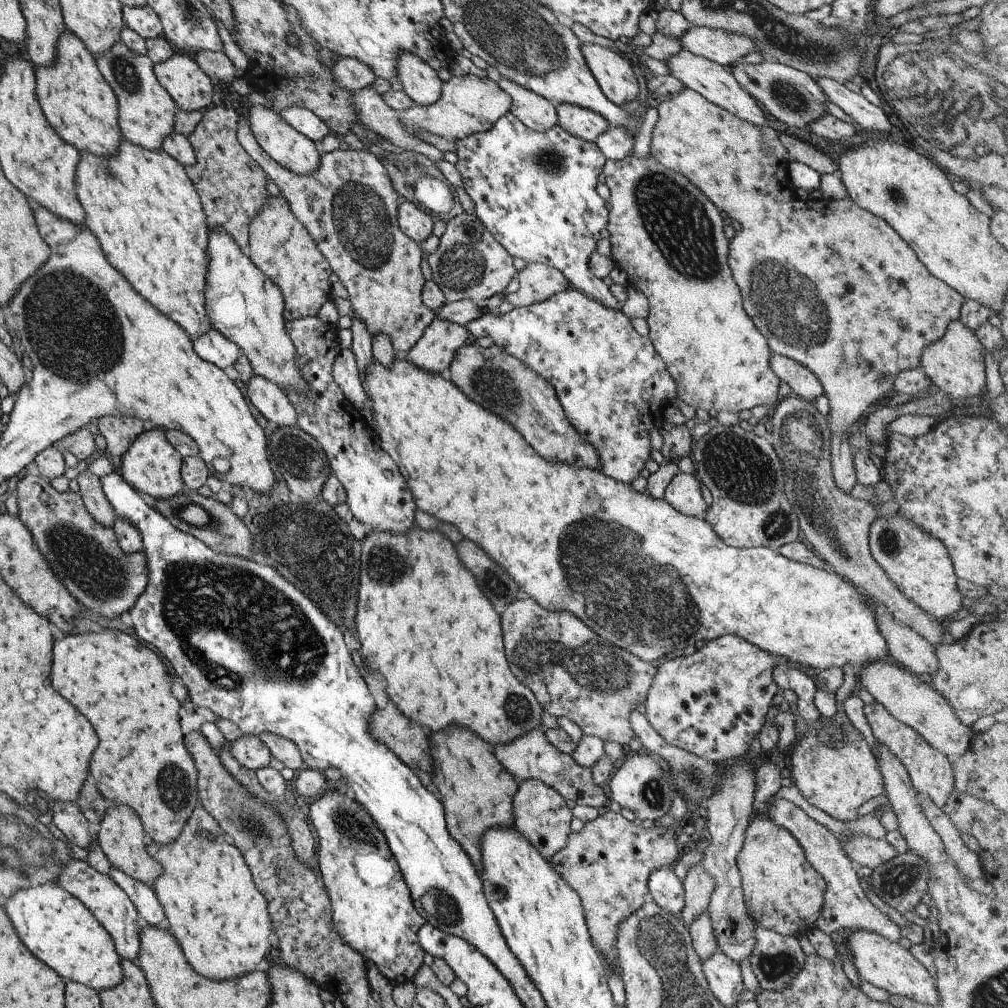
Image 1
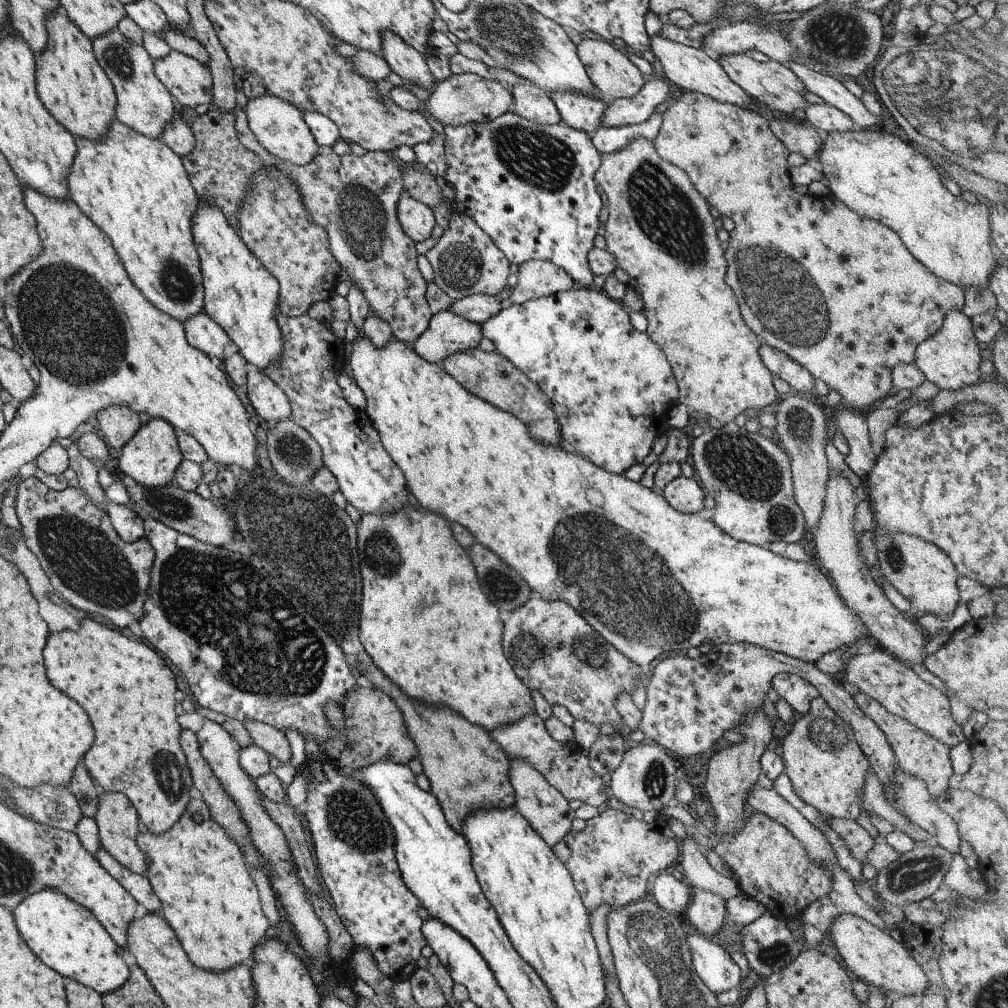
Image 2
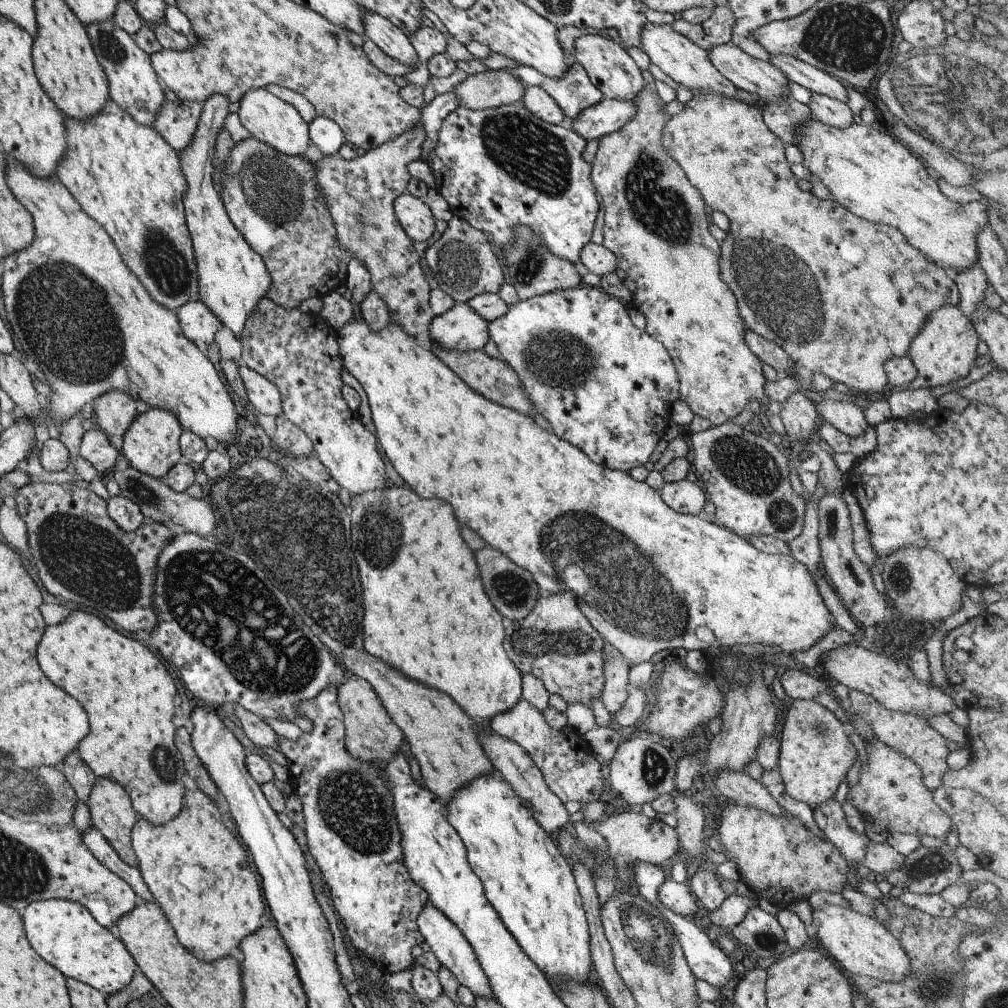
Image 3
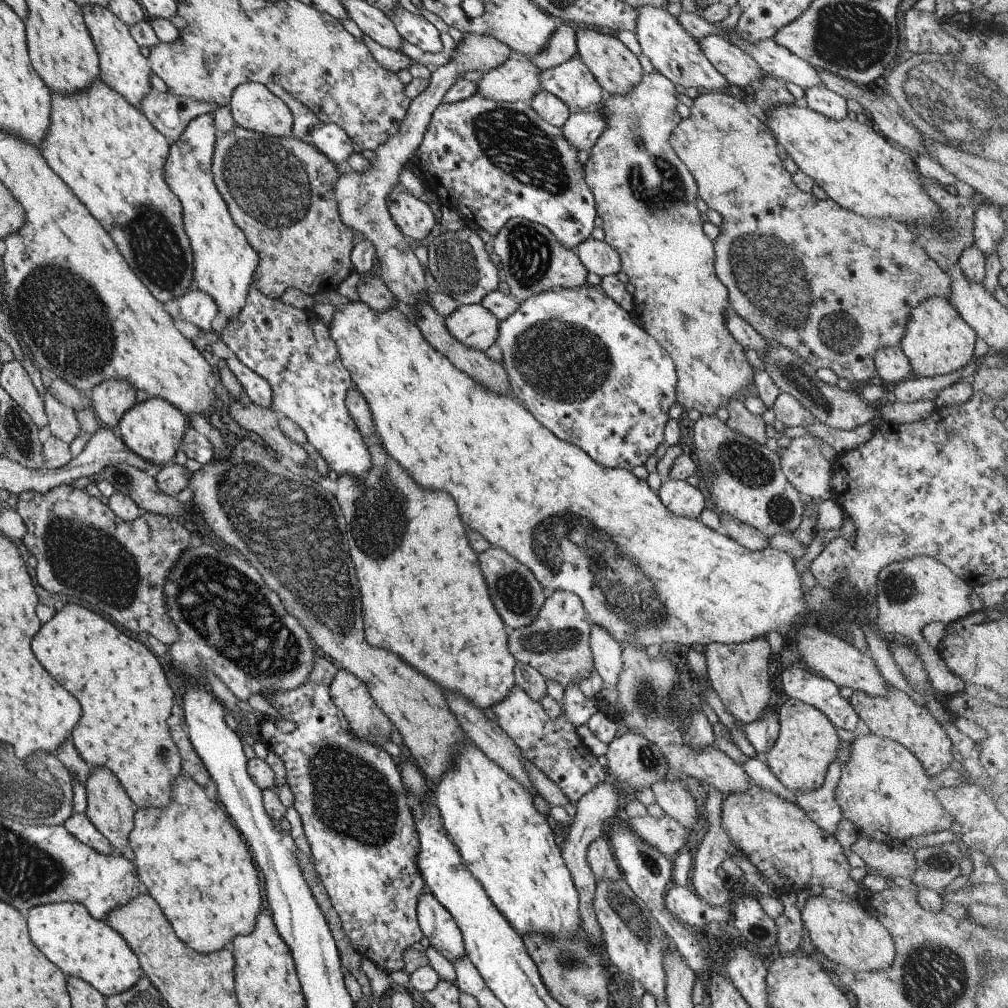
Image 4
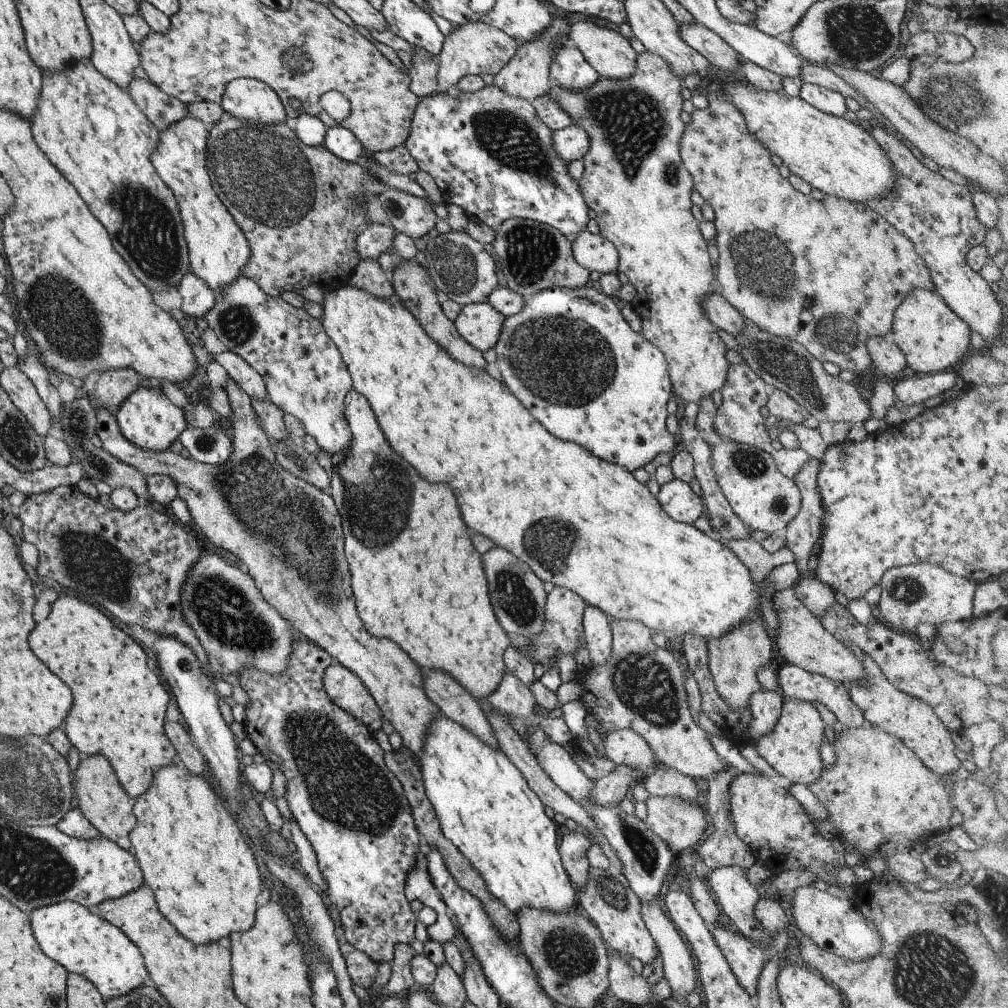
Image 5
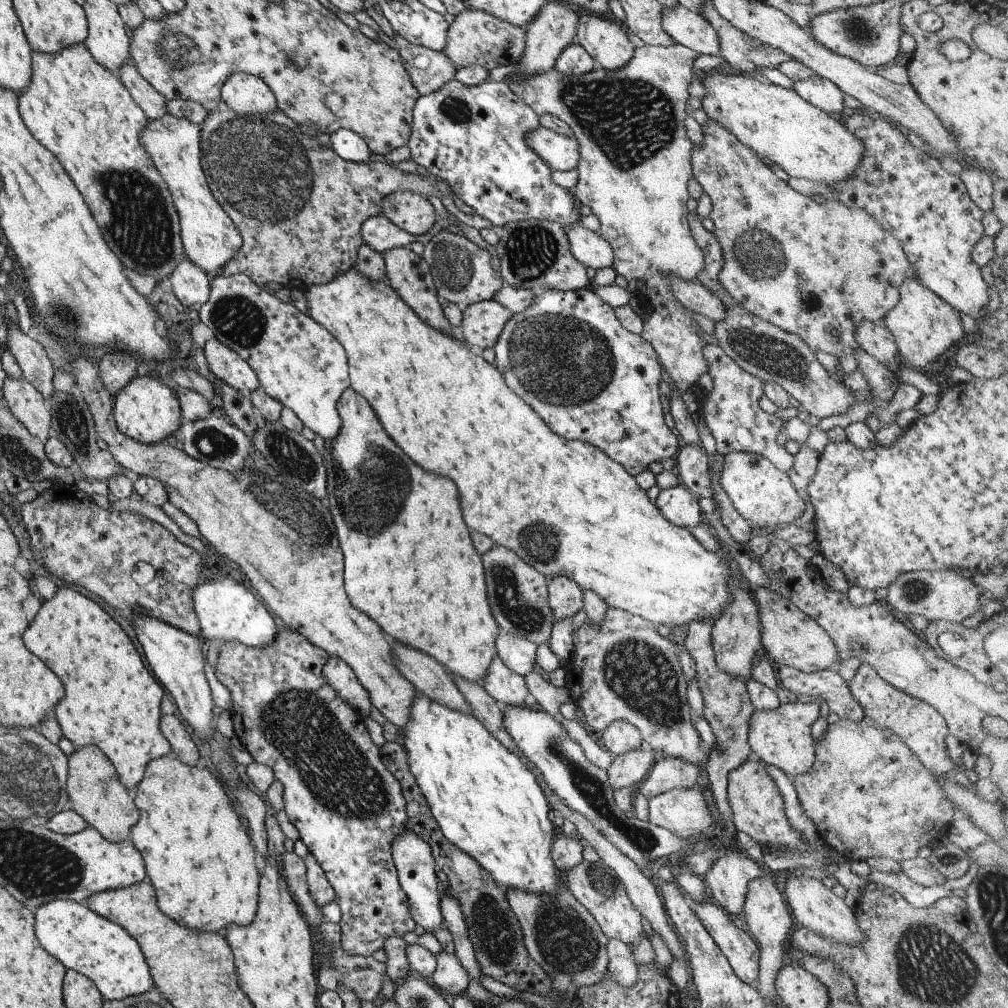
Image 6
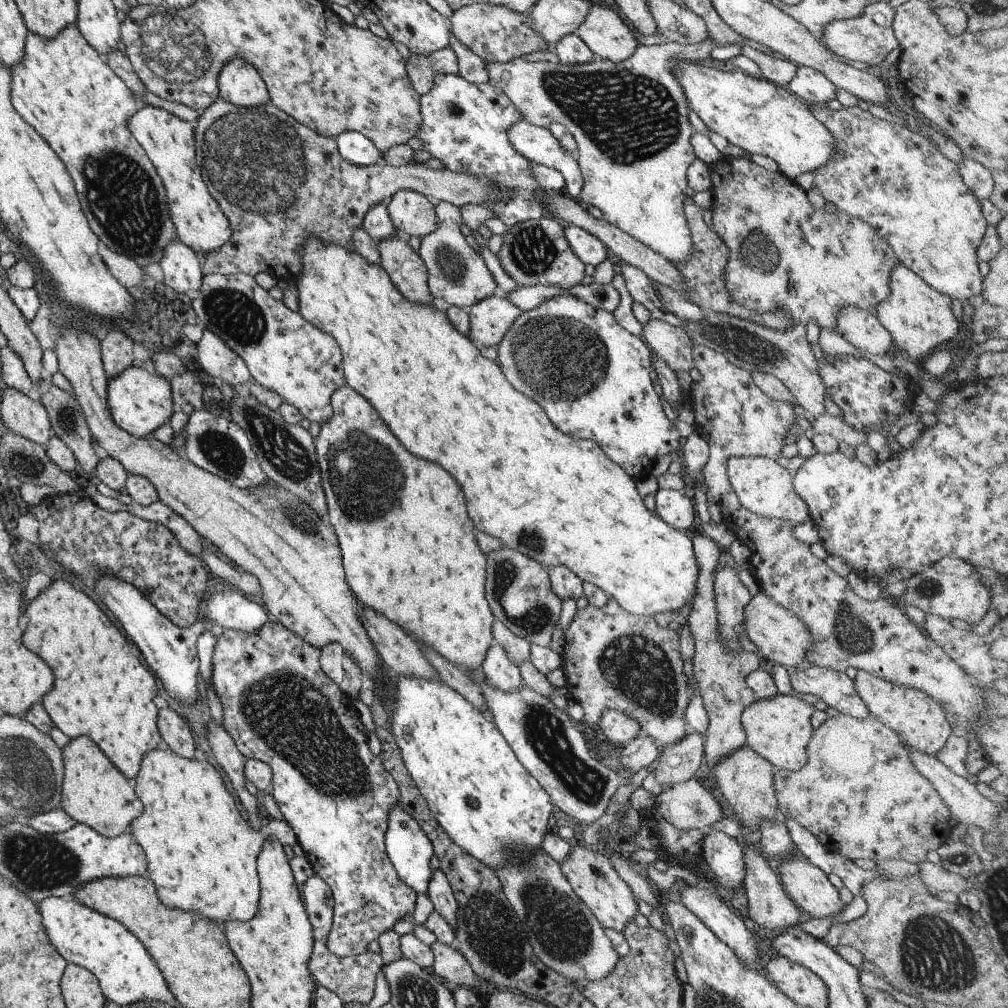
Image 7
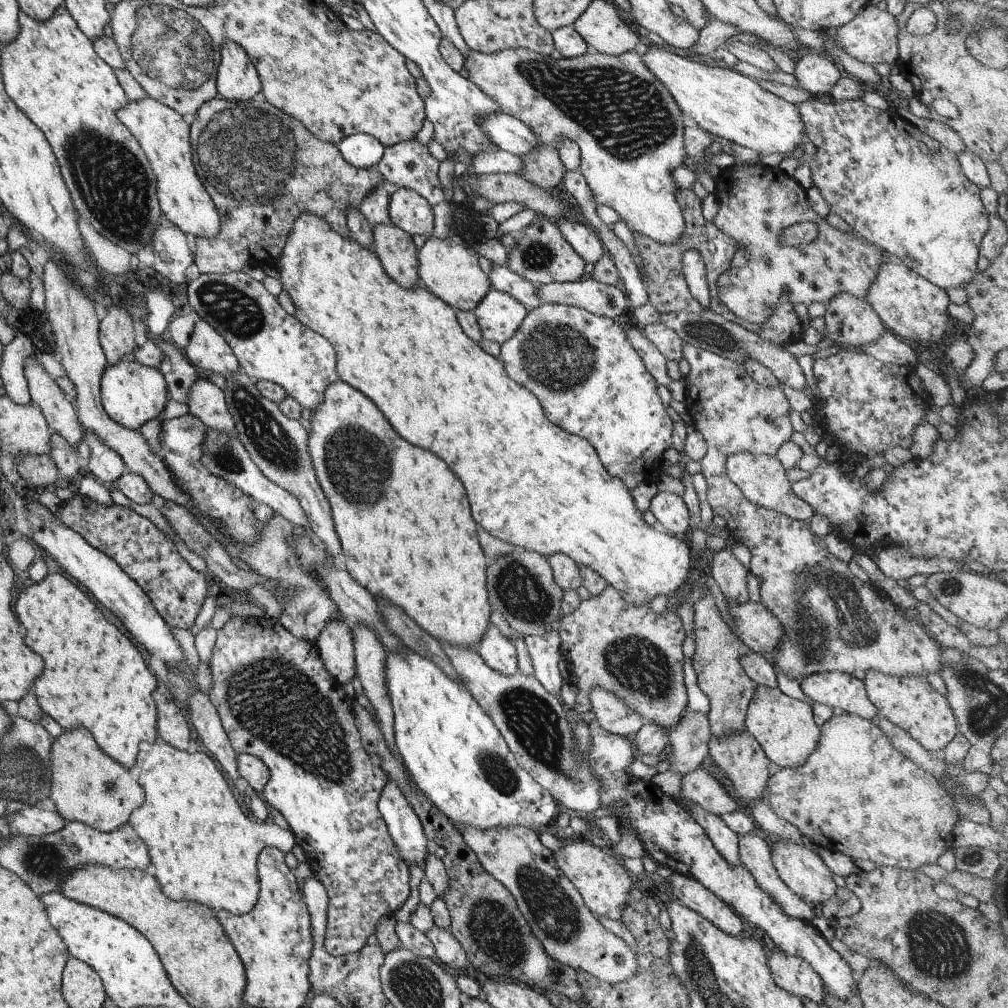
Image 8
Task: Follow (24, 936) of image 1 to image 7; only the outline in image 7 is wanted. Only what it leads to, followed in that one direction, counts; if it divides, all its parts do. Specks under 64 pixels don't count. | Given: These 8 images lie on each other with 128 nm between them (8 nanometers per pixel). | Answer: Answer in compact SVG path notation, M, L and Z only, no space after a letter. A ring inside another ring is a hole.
M47 897L37 904L41 914L41 926L45 928L45 934L51 942L51 946L57 950L57 954L65 962L73 962L75 966L81 966L89 970L98 980L101 994L106 1001L114 1002L119 1006L125 1006L142 1000L172 1003L172 994L145 946L137 940L123 924L113 920L97 911L91 910L71 897Z

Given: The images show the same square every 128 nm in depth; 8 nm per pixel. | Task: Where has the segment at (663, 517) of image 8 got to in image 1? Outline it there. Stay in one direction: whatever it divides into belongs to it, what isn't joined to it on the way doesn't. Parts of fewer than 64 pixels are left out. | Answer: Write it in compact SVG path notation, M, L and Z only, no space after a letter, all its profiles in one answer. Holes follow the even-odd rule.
M678 471L665 487L663 499L681 514L702 517L708 505L700 492L701 482L694 474Z

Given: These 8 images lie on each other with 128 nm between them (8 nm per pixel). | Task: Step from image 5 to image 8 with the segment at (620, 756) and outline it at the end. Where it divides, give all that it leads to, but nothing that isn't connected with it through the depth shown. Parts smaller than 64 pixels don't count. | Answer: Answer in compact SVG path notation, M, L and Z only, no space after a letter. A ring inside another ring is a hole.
M593 686L586 697L599 726L611 734L631 738L645 723L637 712L625 706L623 700L599 686Z

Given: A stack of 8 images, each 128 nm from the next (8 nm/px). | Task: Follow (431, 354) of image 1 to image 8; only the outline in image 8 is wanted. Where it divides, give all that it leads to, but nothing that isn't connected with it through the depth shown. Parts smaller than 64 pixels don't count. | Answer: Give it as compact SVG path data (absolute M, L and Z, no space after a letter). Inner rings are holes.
M493 288L487 291L473 311L482 338L497 344L509 340L528 313L513 296Z

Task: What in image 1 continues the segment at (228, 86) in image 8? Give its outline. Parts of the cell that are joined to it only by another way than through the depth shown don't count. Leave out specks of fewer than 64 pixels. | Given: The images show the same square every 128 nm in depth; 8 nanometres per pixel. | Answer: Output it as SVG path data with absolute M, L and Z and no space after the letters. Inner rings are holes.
M255 103L248 110L247 124L249 130L257 144L270 156L277 164L283 168L291 170L293 174L311 174L319 164L319 154L315 149L315 144L307 136L291 128L287 122L283 122L277 114L277 110Z

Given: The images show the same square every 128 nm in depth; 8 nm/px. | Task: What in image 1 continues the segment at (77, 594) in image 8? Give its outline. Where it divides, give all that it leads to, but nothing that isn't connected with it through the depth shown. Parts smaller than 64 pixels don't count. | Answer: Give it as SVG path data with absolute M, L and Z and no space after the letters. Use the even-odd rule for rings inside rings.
M102 628L99 632L84 632L64 635L61 640L54 640L53 644L53 664L51 664L51 686L57 694L61 694L67 702L71 702L87 720L89 724L93 726L97 738L97 748L93 750L91 758L89 758L89 776L93 778L95 788L100 792L103 798L107 799L111 804L119 806L119 804L125 804L129 806L133 812L138 814L141 821L143 832L146 834L146 839L160 843L161 845L172 842L174 838L181 832L185 820L190 816L195 806L199 805L197 796L197 771L191 756L187 750L183 740L181 740L183 734L181 732L180 724L178 721L178 711L180 708L179 702L171 694L171 676L165 668L165 665L159 658L151 651L147 646L141 644L131 638L129 634L125 634L116 629Z

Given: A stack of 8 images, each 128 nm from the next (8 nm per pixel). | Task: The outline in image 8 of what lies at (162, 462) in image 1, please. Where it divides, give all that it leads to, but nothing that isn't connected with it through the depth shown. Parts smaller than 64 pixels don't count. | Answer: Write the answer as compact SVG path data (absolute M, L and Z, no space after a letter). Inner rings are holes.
M119 360L111 366L107 365L99 378L99 394L105 414L129 430L138 430L147 420L157 418L168 400L166 382L158 368L139 364L135 360Z

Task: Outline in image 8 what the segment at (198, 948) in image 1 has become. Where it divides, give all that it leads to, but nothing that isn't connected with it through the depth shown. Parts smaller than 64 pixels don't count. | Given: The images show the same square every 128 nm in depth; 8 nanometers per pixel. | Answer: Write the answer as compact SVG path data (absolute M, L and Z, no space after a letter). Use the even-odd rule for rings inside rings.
M159 736L153 740L153 742L139 742L137 756L134 763L134 775L139 786L143 788L144 799L141 802L141 806L137 806L133 812L129 815L128 823L131 828L135 830L135 834L141 838L143 844L147 846L147 852L151 866L153 866L153 877L157 880L160 885L161 892L169 898L169 900L179 901L185 900L189 902L199 902L203 906L212 909L214 912L217 910L225 910L229 914L245 914L249 912L258 897L259 883L258 883L258 871L256 868L257 857L261 852L262 848L275 847L277 850L283 851L284 853L289 852L293 848L293 844L296 844L293 833L289 830L281 830L279 826L271 822L251 822L247 820L248 816L244 816L239 808L237 802L231 795L231 790L227 786L227 782L223 779L219 768L215 769L215 760L209 756L204 750L195 750L190 753L188 750L181 751L173 748L167 742L163 741Z

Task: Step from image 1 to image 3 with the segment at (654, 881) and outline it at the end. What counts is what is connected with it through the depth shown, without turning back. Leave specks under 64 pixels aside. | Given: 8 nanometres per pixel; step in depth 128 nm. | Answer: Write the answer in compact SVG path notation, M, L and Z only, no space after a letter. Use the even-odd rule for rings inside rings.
M671 878L665 879L657 888L657 898L671 912L699 921L698 917L702 911L686 882L677 883Z

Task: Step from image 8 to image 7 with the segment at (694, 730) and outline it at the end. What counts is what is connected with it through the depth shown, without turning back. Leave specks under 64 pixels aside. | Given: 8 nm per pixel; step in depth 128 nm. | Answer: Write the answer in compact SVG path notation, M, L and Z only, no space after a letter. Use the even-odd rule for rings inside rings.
M687 730L679 742L662 747L651 767L657 784L666 789L692 778L705 759L703 741L701 734Z

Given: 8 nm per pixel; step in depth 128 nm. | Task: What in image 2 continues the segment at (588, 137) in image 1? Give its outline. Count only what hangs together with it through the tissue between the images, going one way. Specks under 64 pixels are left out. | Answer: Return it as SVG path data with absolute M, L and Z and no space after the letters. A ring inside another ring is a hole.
M547 92L559 116L569 128L589 135L601 127L601 116L606 104L599 96L585 96L577 92Z

